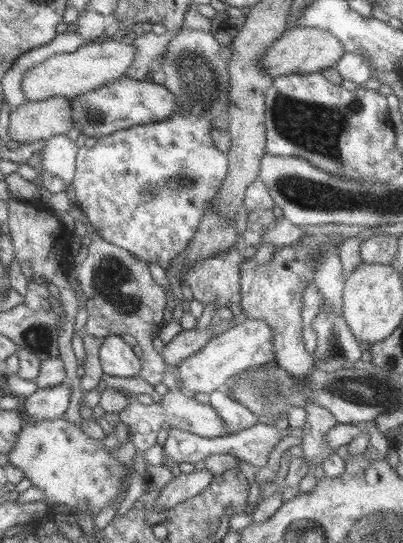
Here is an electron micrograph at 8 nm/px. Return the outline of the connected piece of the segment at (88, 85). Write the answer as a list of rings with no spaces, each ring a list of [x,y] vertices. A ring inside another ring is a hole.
[[[104,37],[94,42],[84,42],[77,50],[70,53],[53,54],[43,62],[31,67],[21,75],[21,94],[27,101],[61,96],[66,99],[95,90],[101,85],[125,74],[131,65],[135,48],[131,44],[124,44],[111,38]]]

